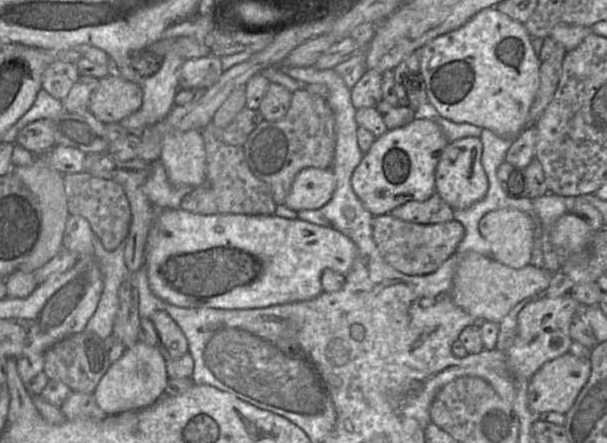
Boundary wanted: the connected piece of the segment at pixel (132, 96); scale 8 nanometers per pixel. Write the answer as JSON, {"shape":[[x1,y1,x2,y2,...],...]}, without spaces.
{"shape":[[115,72,99,79,98,86,91,93,88,110,105,124,119,123,121,119,138,111,142,106,142,102,143,92,141,87]]}

